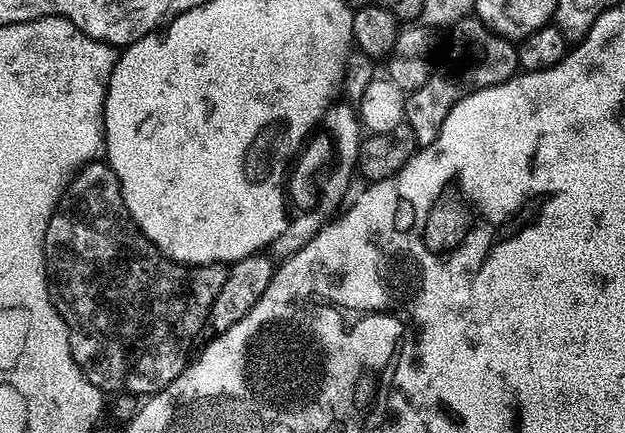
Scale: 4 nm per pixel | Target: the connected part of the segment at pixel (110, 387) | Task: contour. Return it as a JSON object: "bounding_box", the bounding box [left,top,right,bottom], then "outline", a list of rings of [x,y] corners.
{"bounding_box":[45,214,227,397],"outline":[[[54,214],[45,234],[45,265],[49,281],[49,296],[53,298],[55,309],[61,314],[67,325],[71,353],[75,357],[79,369],[85,374],[87,381],[91,381],[91,385],[98,387],[102,393],[121,391],[117,393],[128,393],[133,397],[138,397],[137,395],[148,397],[157,391],[162,391],[167,385],[171,385],[171,381],[175,381],[175,377],[179,377],[179,373],[183,373],[183,369],[190,362],[189,350],[192,349],[193,342],[196,341],[197,334],[201,331],[201,326],[203,328],[206,326],[209,310],[215,297],[219,297],[219,289],[223,289],[223,281],[227,281],[226,264],[203,263],[186,266],[183,263],[176,263],[163,254],[145,235],[141,239],[137,239],[137,235],[129,235],[129,239],[125,239],[125,235],[117,235],[117,243],[113,243],[113,247],[93,247],[93,251],[81,251],[81,255],[77,255],[77,251],[73,251],[73,259],[61,259],[61,223],[65,223],[65,219],[60,219]]]}

